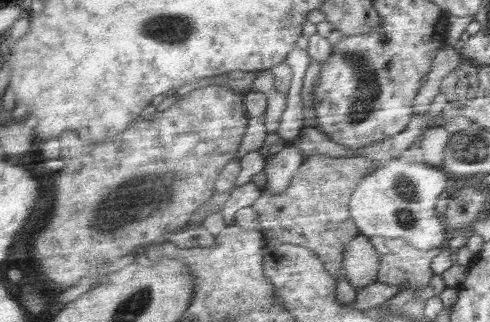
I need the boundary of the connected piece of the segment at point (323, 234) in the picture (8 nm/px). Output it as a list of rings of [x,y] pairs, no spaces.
[[[307,154],[284,193],[274,194],[262,188],[260,196],[251,206],[258,212],[260,231],[266,234],[266,238],[309,247],[318,253],[325,264],[325,271],[337,278],[337,299],[345,305],[354,302],[357,295],[342,268],[345,250],[350,241],[362,235],[361,227],[354,222],[350,205],[361,180],[380,168],[380,161],[362,156],[334,158],[324,154]]]

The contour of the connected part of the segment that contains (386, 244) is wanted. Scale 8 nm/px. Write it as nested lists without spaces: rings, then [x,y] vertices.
[[[369,237],[381,255],[381,271],[378,282],[405,284],[404,289],[422,288],[430,282],[430,264],[438,256],[444,244],[430,250],[411,246],[404,238]]]

